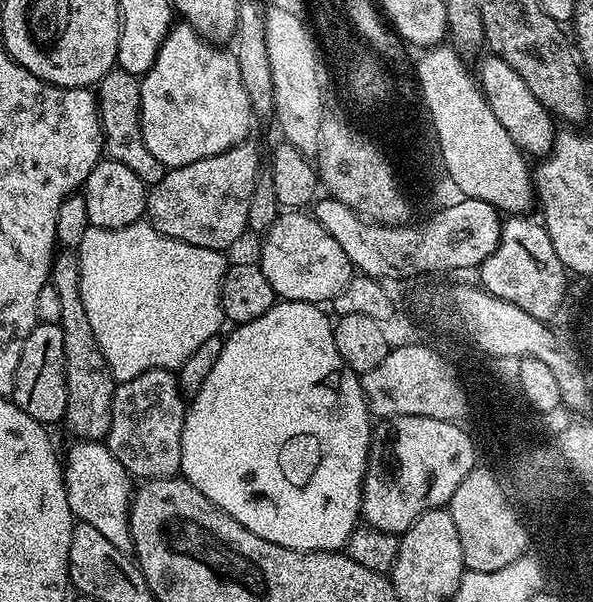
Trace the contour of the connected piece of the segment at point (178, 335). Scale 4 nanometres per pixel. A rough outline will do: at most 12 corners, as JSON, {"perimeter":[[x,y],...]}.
{"perimeter":[[89,227],[80,297],[118,383],[221,332],[220,251]]}

